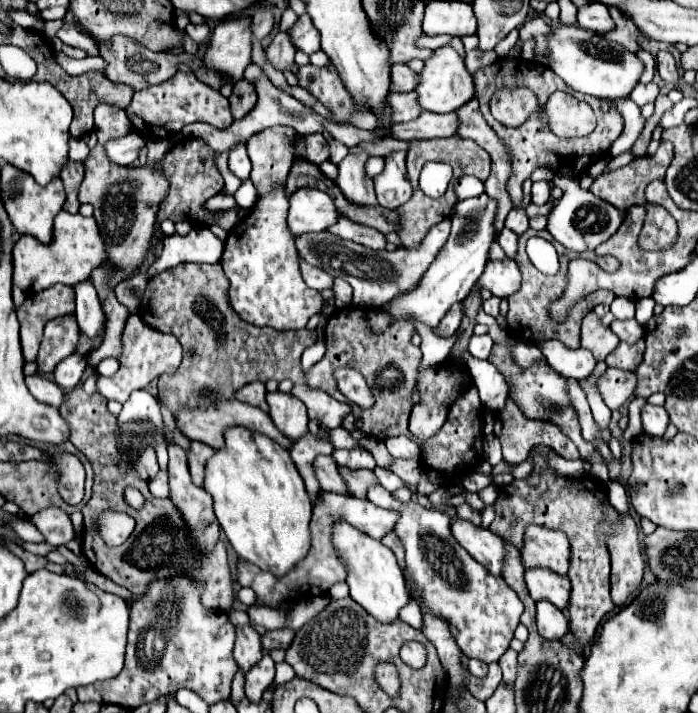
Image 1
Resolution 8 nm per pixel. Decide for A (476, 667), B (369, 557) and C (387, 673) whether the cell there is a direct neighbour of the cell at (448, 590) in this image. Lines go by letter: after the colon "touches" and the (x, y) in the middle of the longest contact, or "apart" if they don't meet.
A: touches (477, 658)
B: touches (407, 584)
C: apart

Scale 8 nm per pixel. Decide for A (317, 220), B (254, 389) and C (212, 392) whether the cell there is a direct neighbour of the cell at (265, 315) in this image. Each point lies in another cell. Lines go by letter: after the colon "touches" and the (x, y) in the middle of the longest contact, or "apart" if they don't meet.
A: touches (286, 218)
B: apart
C: touches (240, 316)

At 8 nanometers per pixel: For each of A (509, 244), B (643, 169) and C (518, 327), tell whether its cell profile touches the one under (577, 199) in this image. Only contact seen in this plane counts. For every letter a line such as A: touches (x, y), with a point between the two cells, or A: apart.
A: apart
B: touches (606, 201)
C: touches (560, 243)

